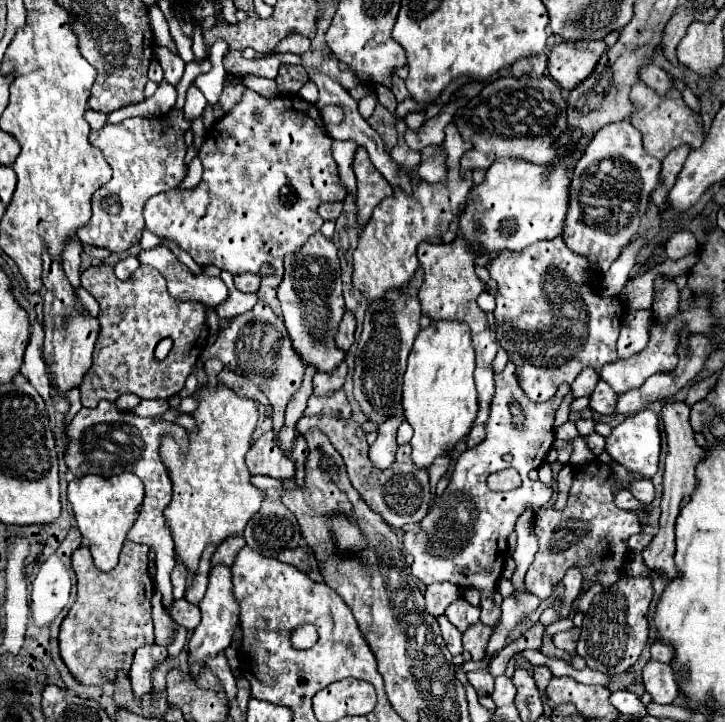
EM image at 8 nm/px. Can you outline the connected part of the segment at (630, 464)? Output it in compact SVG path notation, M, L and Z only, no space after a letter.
M646 408L646 410L640 410L628 416L624 422L612 428L610 436L606 436L606 452L612 456L614 462L622 464L626 470L652 478L658 472L658 458L660 458L660 418L658 414Z

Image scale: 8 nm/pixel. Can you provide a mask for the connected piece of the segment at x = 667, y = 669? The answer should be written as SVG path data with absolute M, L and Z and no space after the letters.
M650 660L642 670L642 680L656 704L670 704L678 696L678 684L670 664Z

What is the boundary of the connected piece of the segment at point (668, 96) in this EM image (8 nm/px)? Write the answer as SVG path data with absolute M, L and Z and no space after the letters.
M636 82L630 90L630 102L634 106L630 122L642 132L642 142L644 142L646 154L652 154L658 160L664 160L668 156L668 152L678 146L690 146L692 150L702 146L702 142L704 142L702 118L700 118L700 114L696 114L694 110L690 110L684 104L680 90L672 88L672 92L658 94L644 82Z

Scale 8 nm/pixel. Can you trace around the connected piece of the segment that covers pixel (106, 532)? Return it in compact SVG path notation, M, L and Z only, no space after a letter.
M132 472L114 474L108 478L98 474L84 474L68 482L68 502L72 504L78 530L84 538L88 538L94 564L100 570L108 572L118 564L122 542L126 540L126 534L140 512L142 498L144 498L144 484Z

